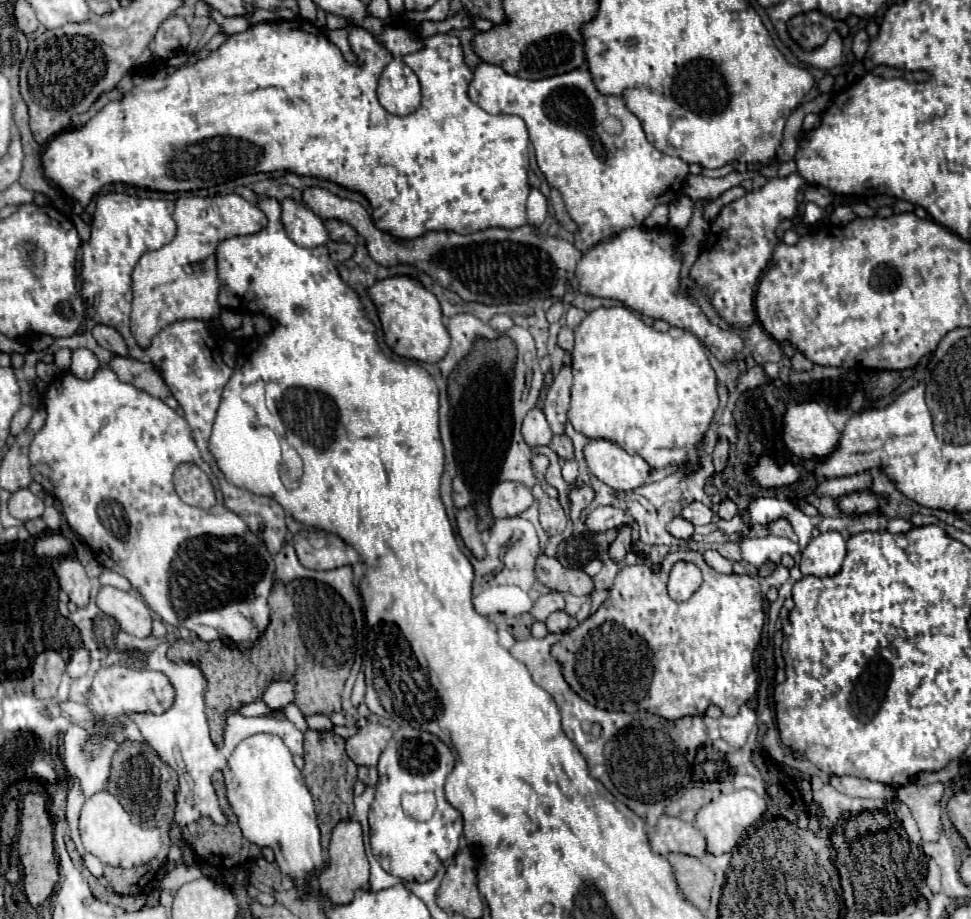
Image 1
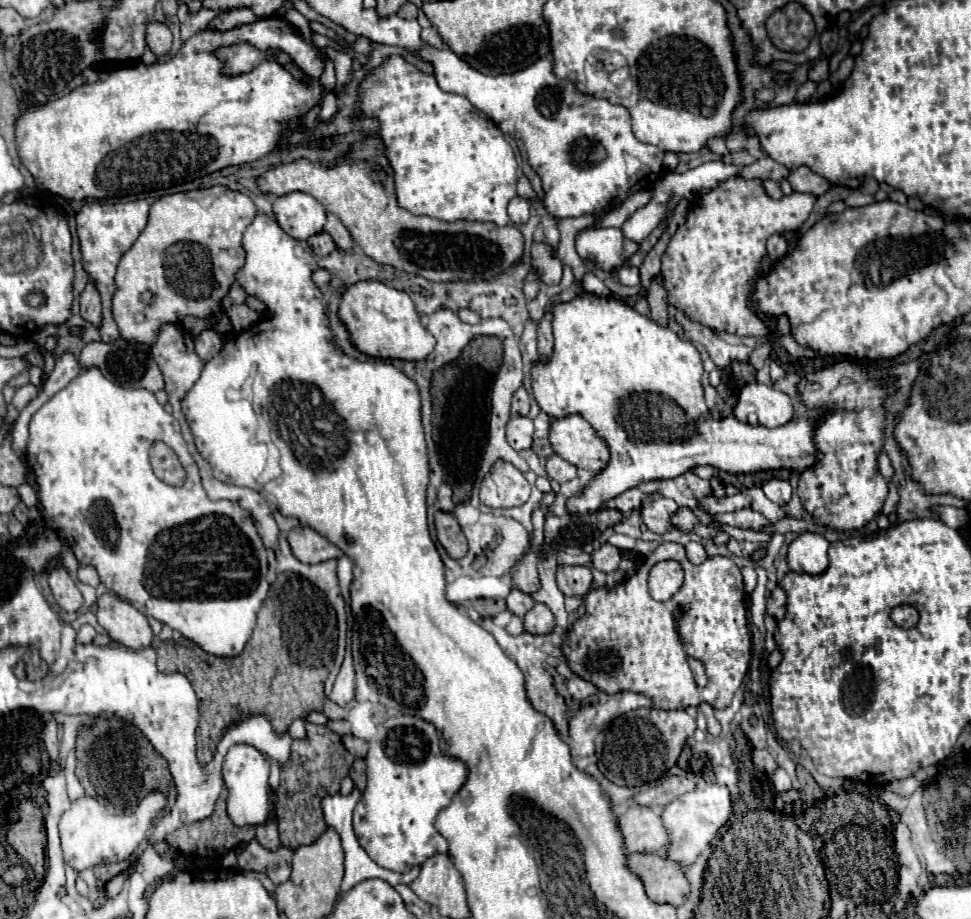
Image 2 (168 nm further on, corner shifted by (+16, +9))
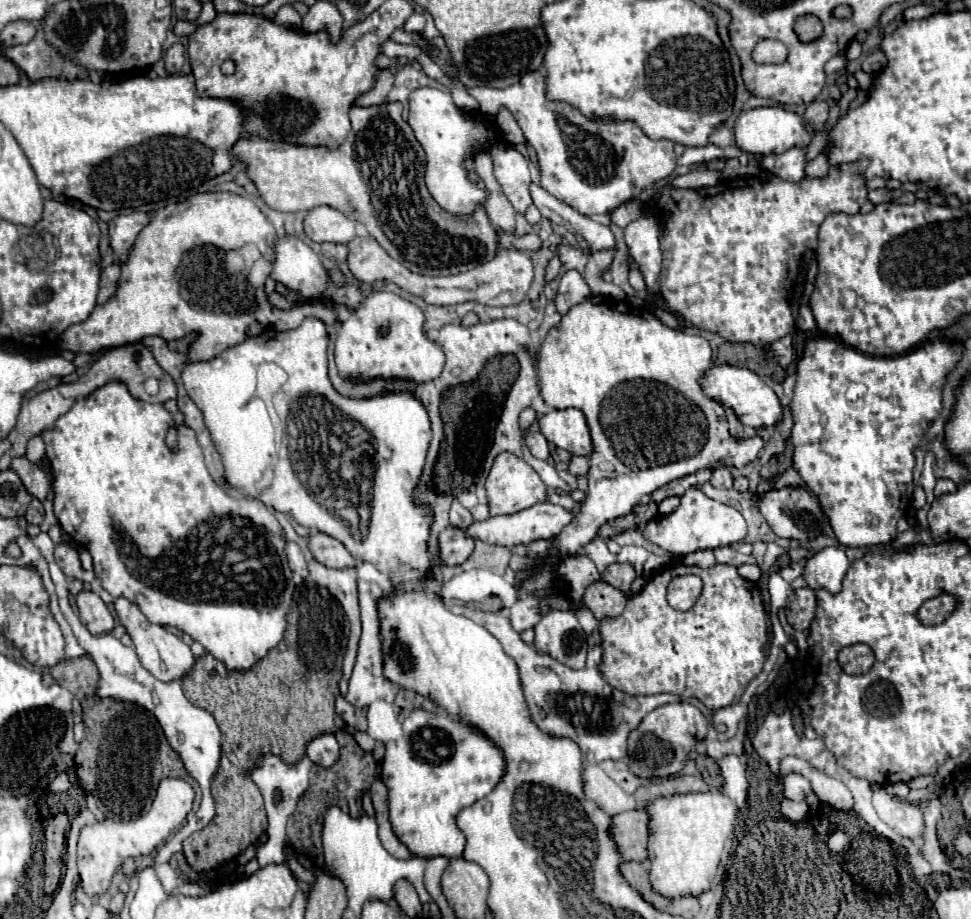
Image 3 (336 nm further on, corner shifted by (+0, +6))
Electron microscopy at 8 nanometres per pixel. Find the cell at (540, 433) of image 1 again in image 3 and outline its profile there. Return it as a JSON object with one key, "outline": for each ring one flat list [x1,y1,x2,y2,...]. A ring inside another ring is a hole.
{"outline":[[526,432,526,434,524,434,524,440,526,440,526,446,530,448,530,452,532,452,536,458,548,460,548,456,550,456,550,452,548,452,548,442,546,442,546,438,544,438,540,432]]}

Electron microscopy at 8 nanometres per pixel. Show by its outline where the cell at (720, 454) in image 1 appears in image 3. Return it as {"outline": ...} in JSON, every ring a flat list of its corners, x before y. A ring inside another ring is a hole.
{"outline":[[716,468,714,472,712,472,712,478,710,478,710,484,714,486,714,488,732,488,732,482,734,482,734,478,732,478,732,474,730,474,730,470,728,468]]}

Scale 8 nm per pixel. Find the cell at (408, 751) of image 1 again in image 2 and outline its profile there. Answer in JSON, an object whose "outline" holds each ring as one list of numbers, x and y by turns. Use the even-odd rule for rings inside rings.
{"outline":[[400,715,386,719,374,739,370,739,370,751,366,755,366,789,354,809,354,831,360,839,364,851,374,859,380,867,390,871,410,871,412,867,424,863,428,857,436,853,448,851,448,841,436,831,434,821,436,815,450,805,452,795,464,785,466,767,460,759,448,759,442,755,438,745,438,733,432,723,426,723,414,715]]}

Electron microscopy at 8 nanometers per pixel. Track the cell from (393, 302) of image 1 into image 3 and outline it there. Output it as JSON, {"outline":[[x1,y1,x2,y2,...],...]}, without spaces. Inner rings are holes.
{"outline":[[392,292,370,294,354,310,352,318,340,322,334,342,334,360,338,374,350,382,398,378,420,384,438,378,444,366,444,352,424,336,422,326,424,314,412,302]]}

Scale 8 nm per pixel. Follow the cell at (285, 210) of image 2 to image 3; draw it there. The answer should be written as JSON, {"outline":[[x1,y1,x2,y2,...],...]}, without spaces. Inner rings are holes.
{"outline":[[316,206,304,216,304,230,314,242,348,244,356,238,356,222,332,206]]}

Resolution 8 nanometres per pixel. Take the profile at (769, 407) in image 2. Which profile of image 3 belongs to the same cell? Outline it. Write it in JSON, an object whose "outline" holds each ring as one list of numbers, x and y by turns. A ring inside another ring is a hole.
{"outline":[[712,364,700,376,700,386,708,398,716,400,724,408,734,410,738,420,748,428,760,428,762,424,772,426,782,418,782,404,778,396,748,368,730,366,730,364]]}

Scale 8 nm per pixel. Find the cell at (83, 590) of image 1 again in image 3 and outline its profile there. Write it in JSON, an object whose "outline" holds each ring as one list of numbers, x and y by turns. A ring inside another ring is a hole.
{"outline":[[84,590,76,596,76,606,80,610,82,624,94,636,104,636,114,630,114,616,102,598,90,590]]}

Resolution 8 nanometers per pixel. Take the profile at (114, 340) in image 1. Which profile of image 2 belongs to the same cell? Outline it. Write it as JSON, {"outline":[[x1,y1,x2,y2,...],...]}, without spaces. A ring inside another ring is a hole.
{"outline":[[88,281,86,289,80,295,80,315,86,323,100,329,102,325,102,307,100,307,100,295,92,281]]}

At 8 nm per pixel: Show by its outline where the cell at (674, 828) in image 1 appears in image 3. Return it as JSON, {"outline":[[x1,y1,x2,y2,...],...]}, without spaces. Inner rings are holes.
{"outline":[[644,810,620,812,612,818,610,836,616,842,622,860,626,862,644,862,648,858,646,840,648,840,648,814]]}

